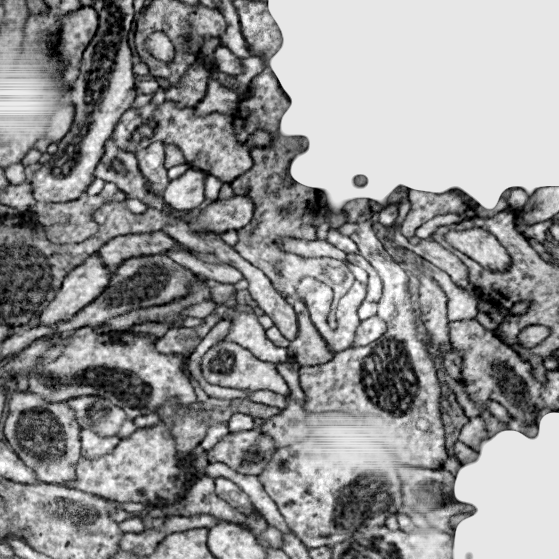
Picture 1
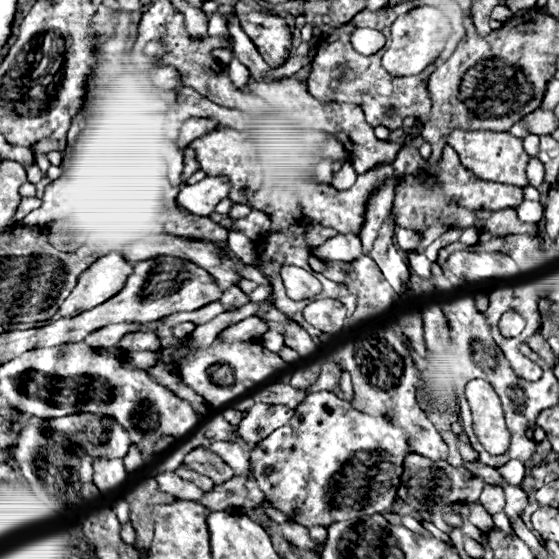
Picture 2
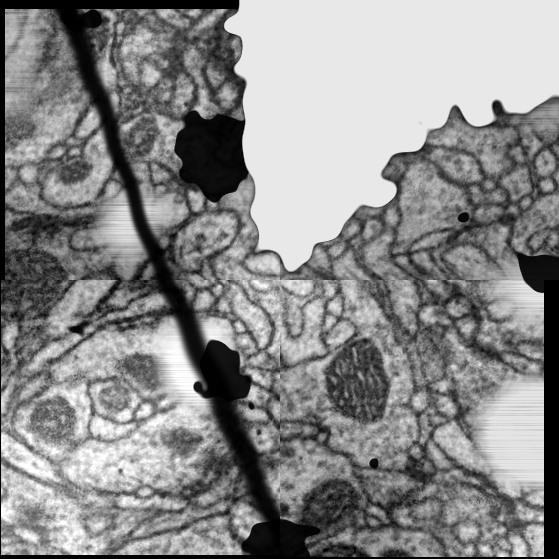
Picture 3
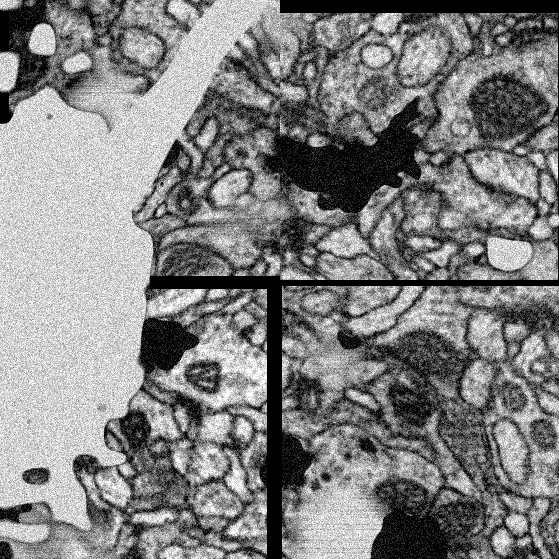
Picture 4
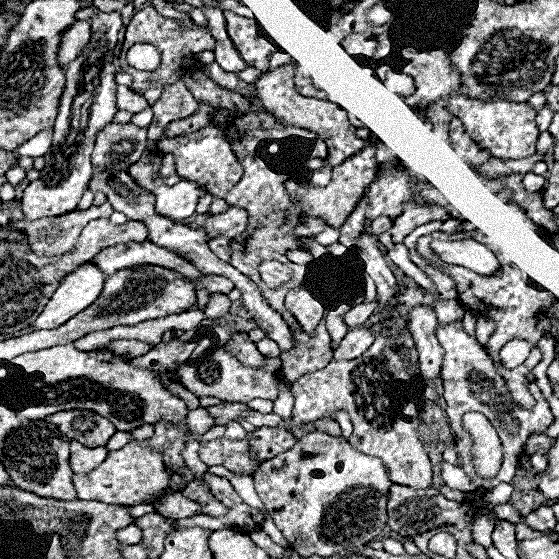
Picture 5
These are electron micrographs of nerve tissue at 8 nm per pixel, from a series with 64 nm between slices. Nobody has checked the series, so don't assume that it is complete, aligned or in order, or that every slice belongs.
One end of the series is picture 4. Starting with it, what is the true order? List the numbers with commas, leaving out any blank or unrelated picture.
4, 2, 5, 1, 3

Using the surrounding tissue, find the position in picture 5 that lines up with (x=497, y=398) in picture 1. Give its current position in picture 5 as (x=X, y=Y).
(x=482, y=414)

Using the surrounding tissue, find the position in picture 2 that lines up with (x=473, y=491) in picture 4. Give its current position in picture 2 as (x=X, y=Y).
(x=447, y=459)

